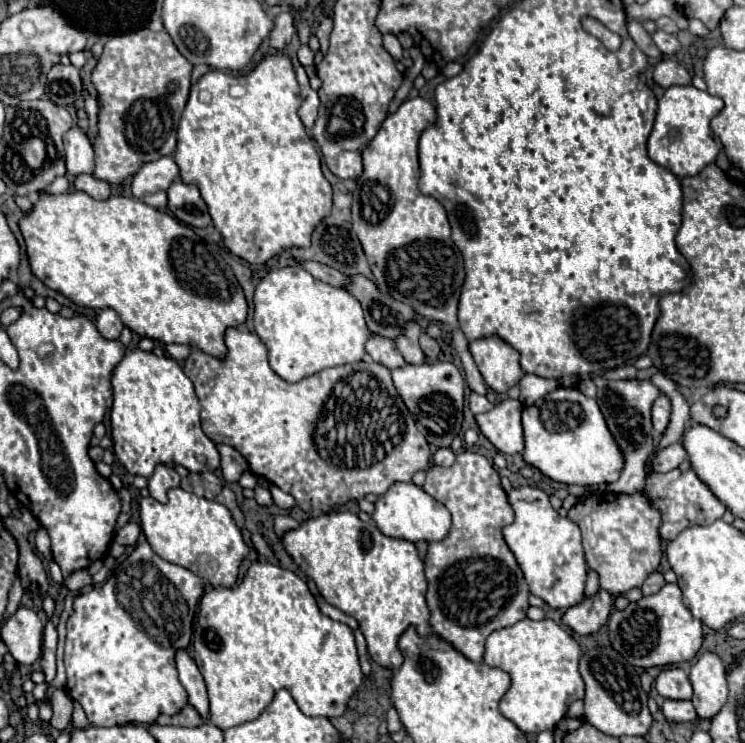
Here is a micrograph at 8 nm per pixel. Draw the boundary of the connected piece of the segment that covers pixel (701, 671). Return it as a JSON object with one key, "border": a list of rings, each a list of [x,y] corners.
{"border":[[[704,652],[690,668],[690,682],[694,688],[692,704],[700,718],[714,718],[728,698],[726,668],[720,656]]]}

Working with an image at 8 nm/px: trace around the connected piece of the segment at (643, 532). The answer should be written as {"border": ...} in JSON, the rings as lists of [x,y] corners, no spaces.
{"border":[[[594,490],[568,510],[568,520],[580,526],[588,570],[598,574],[600,588],[608,594],[620,596],[630,588],[642,586],[648,574],[660,566],[660,510],[644,492],[610,494],[606,490]]]}

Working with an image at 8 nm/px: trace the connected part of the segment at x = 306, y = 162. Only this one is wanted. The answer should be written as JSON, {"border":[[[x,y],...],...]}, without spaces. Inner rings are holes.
{"border":[[[268,54],[254,70],[242,76],[224,74],[222,70],[206,72],[192,84],[188,104],[178,124],[174,160],[180,170],[180,180],[200,188],[210,208],[214,228],[222,234],[226,248],[250,264],[264,264],[290,246],[308,248],[312,230],[332,208],[332,186],[324,178],[320,155],[298,118],[300,102],[300,88],[290,58],[286,54]],[[232,86],[242,86],[244,92],[232,96]],[[200,90],[210,92],[212,98],[208,104],[198,100]]]}

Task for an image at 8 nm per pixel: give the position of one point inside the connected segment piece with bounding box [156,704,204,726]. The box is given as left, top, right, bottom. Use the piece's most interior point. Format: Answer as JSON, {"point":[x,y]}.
{"point":[188,716]}

